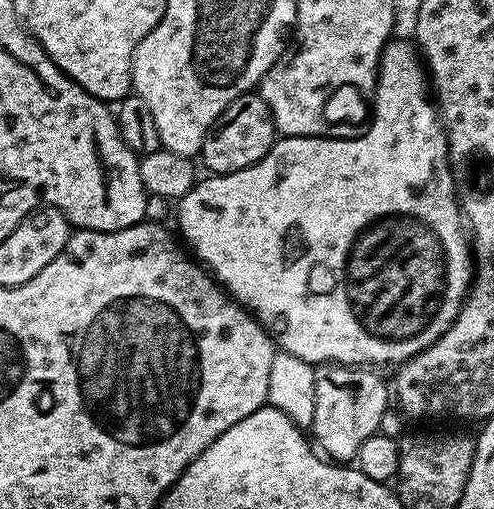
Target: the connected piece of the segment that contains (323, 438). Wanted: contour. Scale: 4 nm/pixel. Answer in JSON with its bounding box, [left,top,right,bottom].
[313,363,392,462]

